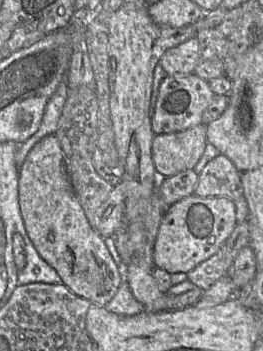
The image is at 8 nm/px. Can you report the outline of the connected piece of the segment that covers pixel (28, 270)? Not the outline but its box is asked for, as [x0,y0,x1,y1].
[18,240,61,286]

